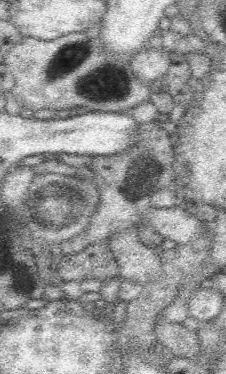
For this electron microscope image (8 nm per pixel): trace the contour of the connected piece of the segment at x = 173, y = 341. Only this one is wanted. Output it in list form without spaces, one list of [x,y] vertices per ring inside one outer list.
[[[159,320],[154,330],[156,341],[175,356],[190,358],[200,352],[197,330],[187,329],[183,322]]]

